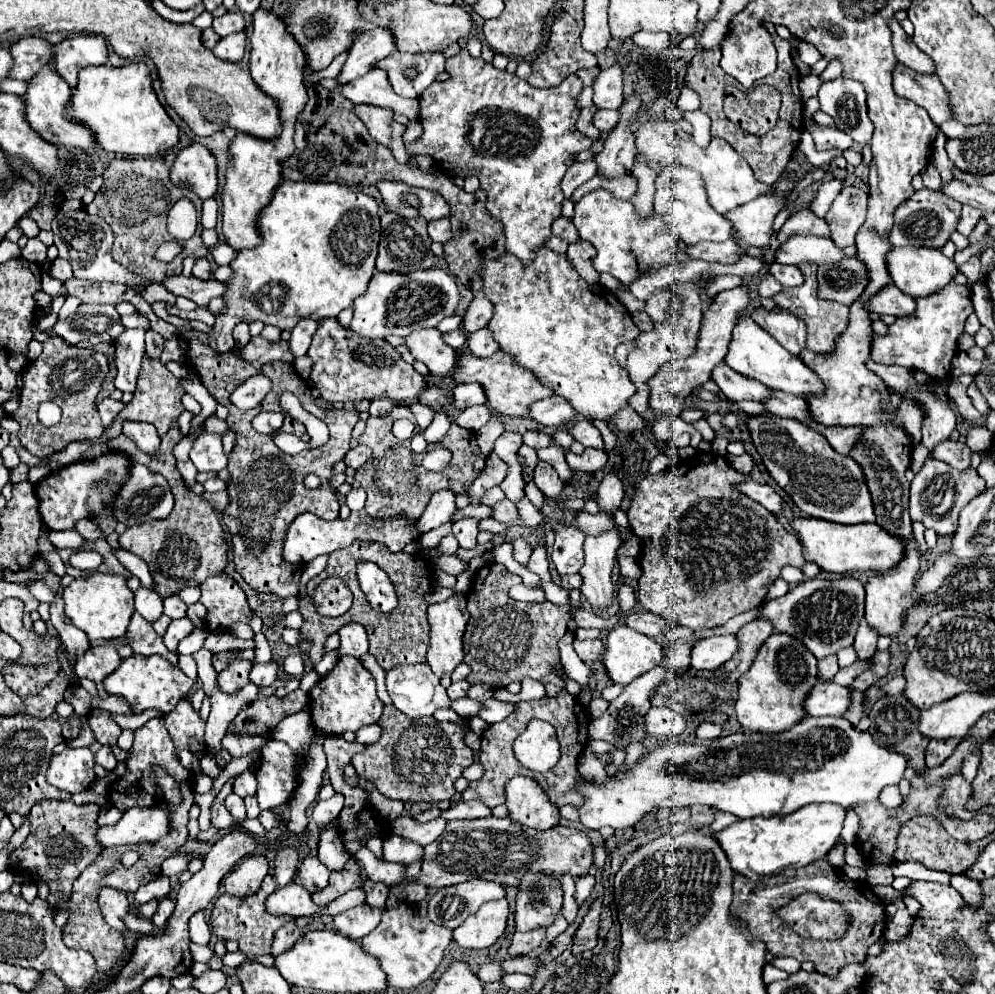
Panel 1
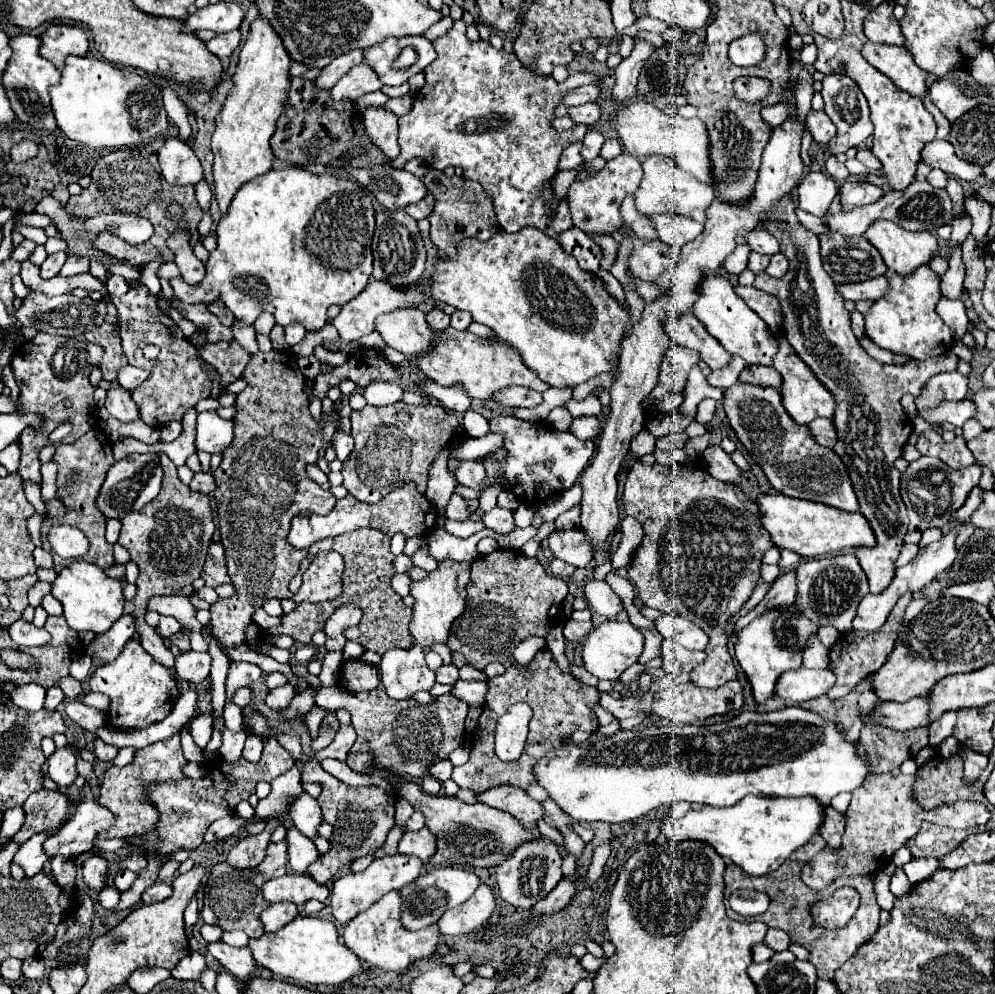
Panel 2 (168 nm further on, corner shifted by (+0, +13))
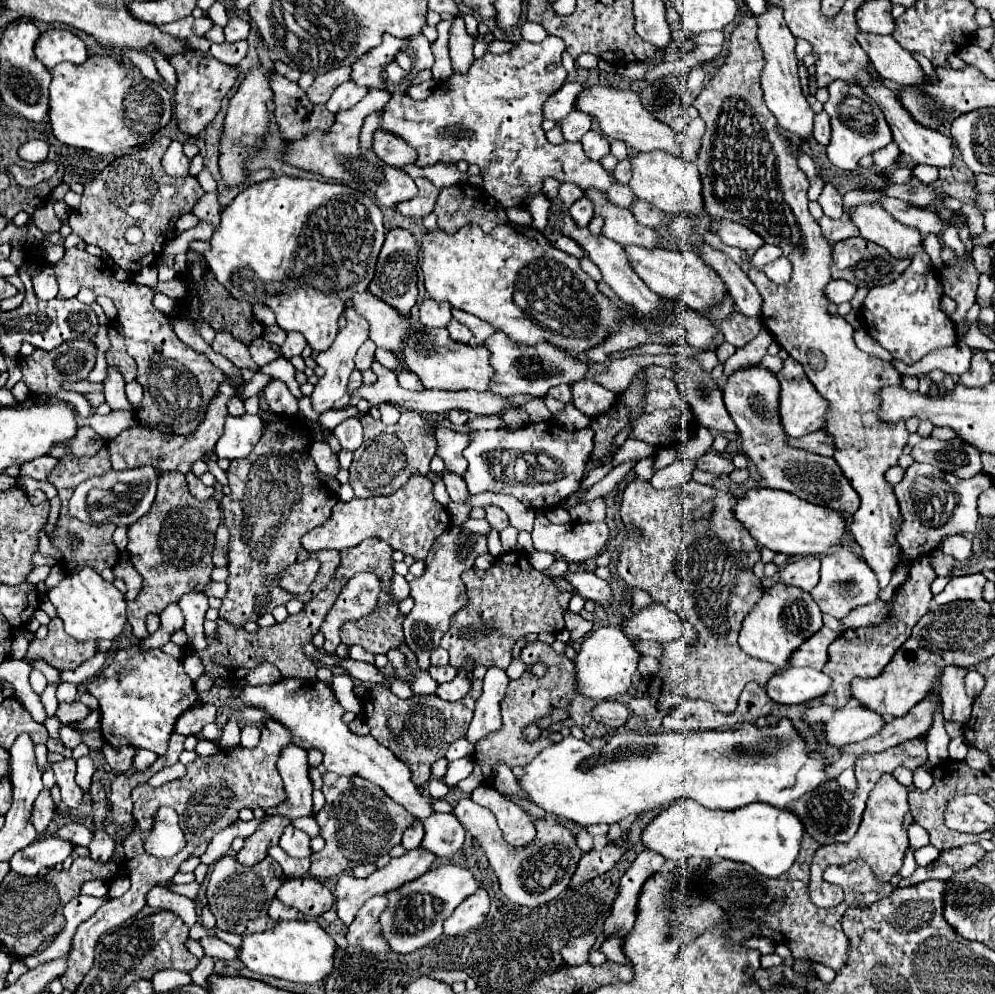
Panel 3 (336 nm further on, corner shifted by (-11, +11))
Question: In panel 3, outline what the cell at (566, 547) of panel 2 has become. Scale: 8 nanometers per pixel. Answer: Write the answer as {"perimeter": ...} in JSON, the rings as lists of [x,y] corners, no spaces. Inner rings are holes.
{"perimeter":[[[540,512],[535,517],[532,529],[534,549],[550,551],[564,557],[568,563],[584,563],[598,557],[610,539],[606,523],[568,523],[554,525]]]}

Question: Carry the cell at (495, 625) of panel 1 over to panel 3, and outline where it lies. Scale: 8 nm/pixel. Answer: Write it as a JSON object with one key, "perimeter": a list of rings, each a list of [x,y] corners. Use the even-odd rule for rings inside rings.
{"perimeter":[[[504,553],[486,571],[476,567],[468,569],[462,581],[466,585],[468,603],[454,615],[452,627],[440,643],[440,647],[450,653],[450,665],[456,669],[468,659],[472,659],[472,667],[506,669],[512,661],[512,647],[522,635],[530,631],[558,633],[564,629],[560,611],[564,595],[548,579],[540,579],[540,573],[530,565],[526,553]]]}

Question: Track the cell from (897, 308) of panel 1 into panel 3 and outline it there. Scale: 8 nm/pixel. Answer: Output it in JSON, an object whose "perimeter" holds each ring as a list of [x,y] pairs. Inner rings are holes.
{"perimeter":[[[832,281],[828,283],[828,299],[836,305],[840,305],[842,301],[850,301],[854,297],[854,293],[858,291],[858,287],[854,283],[848,283],[848,281]]]}

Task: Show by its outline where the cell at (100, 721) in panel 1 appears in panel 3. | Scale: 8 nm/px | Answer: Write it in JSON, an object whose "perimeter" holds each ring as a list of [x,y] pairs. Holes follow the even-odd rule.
{"perimeter":[[[74,701],[74,703],[60,703],[60,705],[58,705],[58,711],[56,711],[56,717],[58,717],[64,725],[68,725],[68,723],[86,719],[90,713],[92,713],[92,711],[90,711],[86,705],[82,705],[80,701]]]}

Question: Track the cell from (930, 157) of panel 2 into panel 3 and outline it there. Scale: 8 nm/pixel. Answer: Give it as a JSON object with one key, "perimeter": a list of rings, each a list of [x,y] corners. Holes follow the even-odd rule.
{"perimeter":[[[872,71],[872,73],[874,73],[874,81],[872,81],[872,87],[866,87],[866,93],[872,95],[872,99],[882,109],[882,113],[884,113],[884,117],[886,117],[890,129],[892,129],[894,143],[900,147],[900,151],[910,155],[916,163],[926,163],[926,165],[936,165],[936,167],[952,167],[952,159],[954,159],[952,139],[946,137],[944,133],[936,131],[936,129],[930,129],[930,127],[924,127],[924,125],[916,123],[912,119],[912,115],[902,107],[896,93],[884,85],[884,81],[876,75],[876,71]]]}

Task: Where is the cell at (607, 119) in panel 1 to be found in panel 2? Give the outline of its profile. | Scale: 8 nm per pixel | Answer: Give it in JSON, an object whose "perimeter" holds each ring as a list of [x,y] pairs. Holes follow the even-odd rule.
{"perimeter":[[[585,103],[585,105],[577,105],[577,107],[569,107],[567,115],[571,117],[571,121],[575,125],[587,125],[591,127],[593,123],[597,123],[601,111],[597,103]]]}

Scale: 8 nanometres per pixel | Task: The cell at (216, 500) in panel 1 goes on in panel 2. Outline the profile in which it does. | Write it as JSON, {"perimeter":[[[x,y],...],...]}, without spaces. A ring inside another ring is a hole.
{"perimeter":[[[195,473],[191,483],[189,483],[189,489],[211,495],[215,491],[215,479],[213,479],[211,473]]]}

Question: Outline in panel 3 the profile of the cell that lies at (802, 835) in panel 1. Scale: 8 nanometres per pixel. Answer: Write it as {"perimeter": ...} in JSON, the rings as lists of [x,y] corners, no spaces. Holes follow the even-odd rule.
{"perimeter":[[[680,799],[646,827],[642,843],[646,849],[658,851],[666,859],[730,859],[748,863],[766,877],[780,877],[796,861],[804,833],[804,823],[790,809],[752,803],[740,807],[740,811],[712,811],[692,799]]]}

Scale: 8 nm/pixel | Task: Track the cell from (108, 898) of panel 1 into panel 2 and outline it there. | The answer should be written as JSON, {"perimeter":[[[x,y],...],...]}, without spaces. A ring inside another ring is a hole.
{"perimeter":[[[93,855],[89,857],[83,867],[81,867],[81,873],[83,873],[83,879],[85,883],[95,889],[95,891],[101,891],[103,887],[107,887],[107,861],[101,857],[101,855]]]}

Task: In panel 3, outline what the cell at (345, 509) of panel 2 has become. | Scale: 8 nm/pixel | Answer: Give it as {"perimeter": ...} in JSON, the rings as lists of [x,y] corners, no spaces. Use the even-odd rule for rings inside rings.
{"perimeter":[[[414,475],[404,487],[400,487],[390,497],[372,497],[372,499],[352,499],[350,503],[338,501],[332,509],[330,519],[302,537],[306,551],[316,553],[322,549],[348,549],[368,537],[380,537],[388,541],[394,549],[412,555],[414,559],[424,559],[436,541],[436,527],[440,523],[440,533],[448,527],[448,511],[434,499],[434,483],[428,477]]]}

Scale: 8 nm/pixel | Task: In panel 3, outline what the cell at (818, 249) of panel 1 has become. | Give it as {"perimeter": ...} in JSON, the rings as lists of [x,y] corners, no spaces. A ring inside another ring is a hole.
{"perimeter":[[[724,219],[720,223],[718,235],[726,245],[732,245],[732,247],[738,247],[744,251],[746,249],[760,249],[766,243],[758,233],[754,233],[746,225],[734,223],[734,221],[724,221]]]}

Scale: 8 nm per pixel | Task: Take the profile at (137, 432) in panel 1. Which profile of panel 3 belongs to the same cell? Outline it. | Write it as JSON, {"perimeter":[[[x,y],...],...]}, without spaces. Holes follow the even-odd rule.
{"perimeter":[[[108,367],[108,377],[104,379],[106,403],[108,403],[112,409],[124,409],[124,411],[134,413],[134,407],[132,407],[132,403],[130,403],[128,397],[126,397],[124,385],[126,385],[126,381],[122,379],[122,375],[120,375],[114,367]]]}

